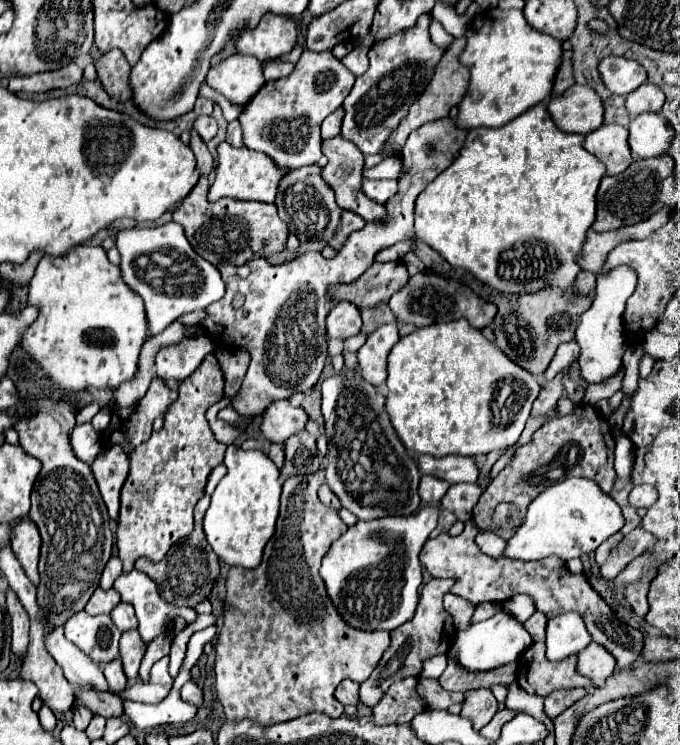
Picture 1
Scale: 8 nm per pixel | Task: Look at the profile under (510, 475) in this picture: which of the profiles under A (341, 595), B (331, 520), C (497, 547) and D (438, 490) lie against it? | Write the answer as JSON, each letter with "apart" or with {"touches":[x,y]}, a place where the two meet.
{"A":{"touches":[475,505]},"B":"apart","C":{"touches":[488,530]},"D":"apart"}

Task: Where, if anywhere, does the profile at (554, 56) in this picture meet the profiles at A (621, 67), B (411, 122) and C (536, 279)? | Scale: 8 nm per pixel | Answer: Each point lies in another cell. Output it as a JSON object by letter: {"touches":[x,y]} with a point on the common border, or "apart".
{"A":"apart","B":{"touches":[464,67]},"C":{"touches":[509,121]}}

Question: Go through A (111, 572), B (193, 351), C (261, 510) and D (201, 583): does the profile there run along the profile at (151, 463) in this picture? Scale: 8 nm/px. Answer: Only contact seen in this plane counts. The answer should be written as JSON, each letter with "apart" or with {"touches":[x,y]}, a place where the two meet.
{"A":{"touches":[121,562]},"B":{"touches":[198,366]},"C":{"touches":[224,454]},"D":{"touches":[174,542]}}

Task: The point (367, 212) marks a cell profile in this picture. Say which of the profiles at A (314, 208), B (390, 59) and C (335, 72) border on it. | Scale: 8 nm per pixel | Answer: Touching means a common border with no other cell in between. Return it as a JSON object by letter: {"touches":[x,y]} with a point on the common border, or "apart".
{"A":{"touches":[331,188]},"B":{"touches":[352,143]},"C":{"touches":[320,147]}}

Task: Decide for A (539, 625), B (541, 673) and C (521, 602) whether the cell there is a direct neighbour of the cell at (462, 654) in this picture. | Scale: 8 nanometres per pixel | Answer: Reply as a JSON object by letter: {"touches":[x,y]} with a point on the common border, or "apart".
{"A":{"touches":[527,632]},"B":{"touches":[523,651]},"C":{"touches":[512,616]}}

